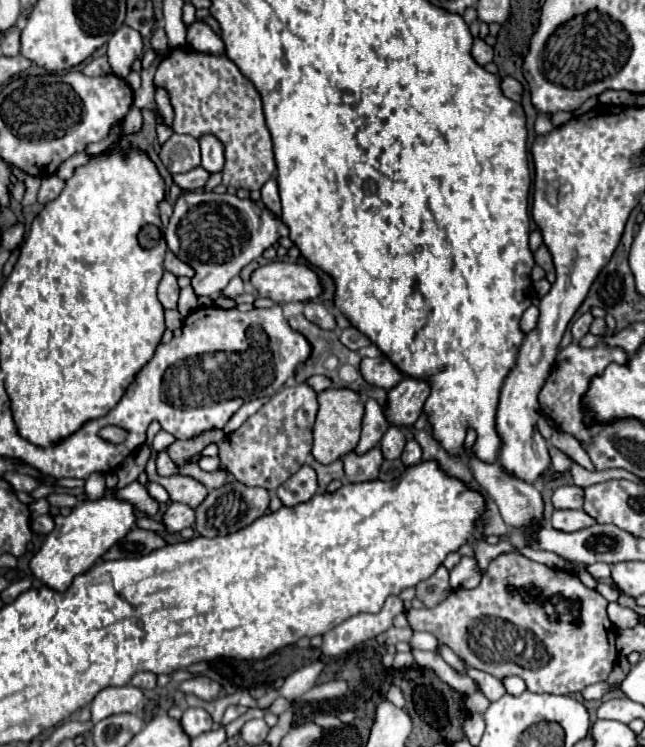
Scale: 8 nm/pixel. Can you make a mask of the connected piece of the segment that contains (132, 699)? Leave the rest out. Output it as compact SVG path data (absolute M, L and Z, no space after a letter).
M133 685L105 687L95 695L95 699L89 705L93 723L117 713L141 715L143 707L145 707L145 695L139 687L133 687Z

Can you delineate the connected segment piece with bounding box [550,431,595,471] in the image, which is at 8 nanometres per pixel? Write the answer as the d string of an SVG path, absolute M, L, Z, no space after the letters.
M556 431L550 439L550 444L569 455L569 457L571 457L585 469L589 471L595 470L595 467L592 464L588 454L572 435L565 432Z

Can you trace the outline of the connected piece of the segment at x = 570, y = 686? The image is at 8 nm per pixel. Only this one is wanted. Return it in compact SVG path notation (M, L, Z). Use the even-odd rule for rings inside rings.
M501 553L489 563L481 583L475 589L453 591L433 609L409 609L407 619L415 631L433 633L441 643L447 643L467 665L475 669L487 671L497 679L507 675L541 679L541 689L533 693L569 695L583 691L587 685L607 681L617 661L617 649L609 641L613 625L605 607L607 599L603 599L597 591L587 589L577 575L529 561L517 553ZM509 587L515 589L511 591ZM531 589L537 591L535 597L539 599L525 599L525 593ZM555 595L577 603L577 623L565 617L551 621L549 613L543 611L545 599ZM489 619L499 621L499 635L491 635ZM531 645L537 647L533 655Z

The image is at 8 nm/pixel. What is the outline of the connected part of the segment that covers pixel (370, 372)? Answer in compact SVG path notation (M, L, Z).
M365 357L361 361L361 375L365 377L367 383L383 389L393 389L403 379L403 373L387 357L377 357L377 359Z

